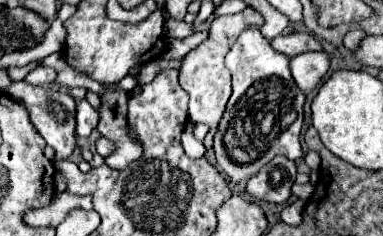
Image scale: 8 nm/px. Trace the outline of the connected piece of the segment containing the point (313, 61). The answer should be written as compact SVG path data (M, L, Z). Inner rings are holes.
M326 51L300 53L300 57L290 59L290 71L292 71L292 77L294 77L296 85L304 93L308 93L326 75L326 71L328 71L328 55L326 55Z

